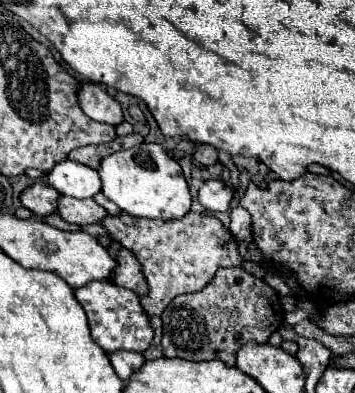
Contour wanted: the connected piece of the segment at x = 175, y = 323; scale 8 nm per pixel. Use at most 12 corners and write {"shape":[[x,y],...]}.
{"shape":[[243,268],[161,314],[163,354],[235,366],[283,326],[277,292]]}

